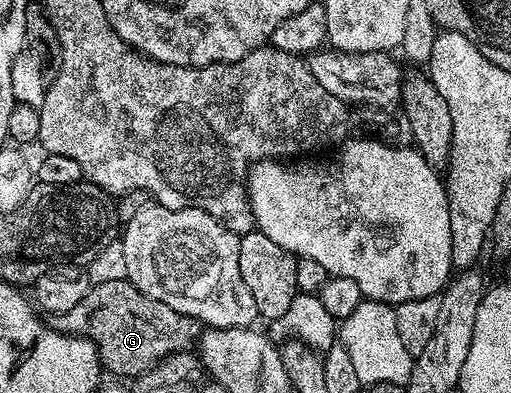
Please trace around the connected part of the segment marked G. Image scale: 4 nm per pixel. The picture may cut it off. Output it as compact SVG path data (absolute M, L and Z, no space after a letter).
M127 278L94 283L88 296L88 307L89 303L90 331L88 331L88 338L94 343L94 348L98 350L98 357L102 360L103 368L109 374L111 371L114 377L142 375L145 371L152 370L161 359L166 359L169 355L176 354L177 351L186 351L189 347L191 350L202 338L204 325L196 317L176 313L176 309L164 305L164 301L156 301L152 297L140 293L140 289L136 289L136 285L132 285Z

